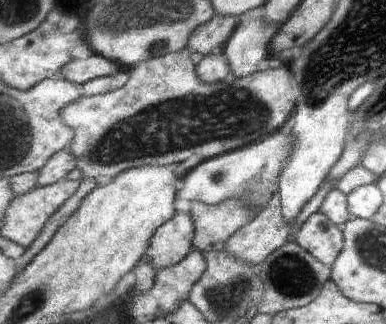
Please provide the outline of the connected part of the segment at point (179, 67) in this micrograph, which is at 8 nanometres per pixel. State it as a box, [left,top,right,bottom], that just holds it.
[62,49,295,186]

